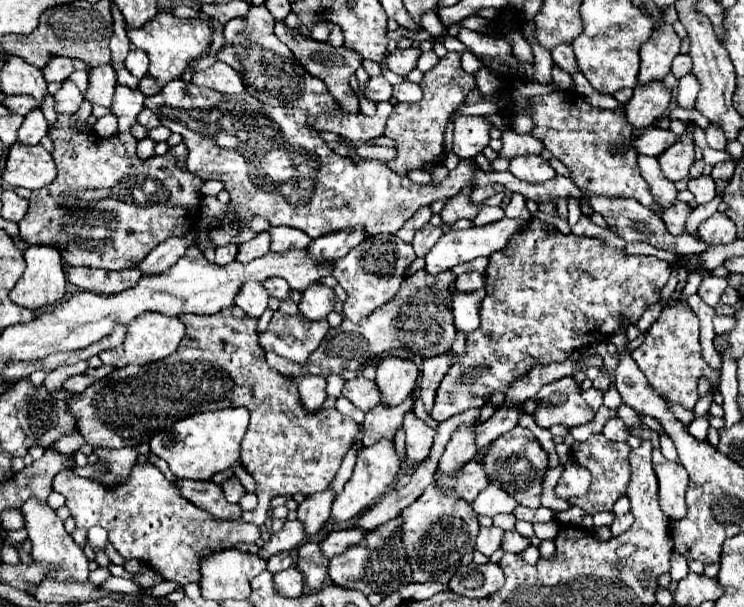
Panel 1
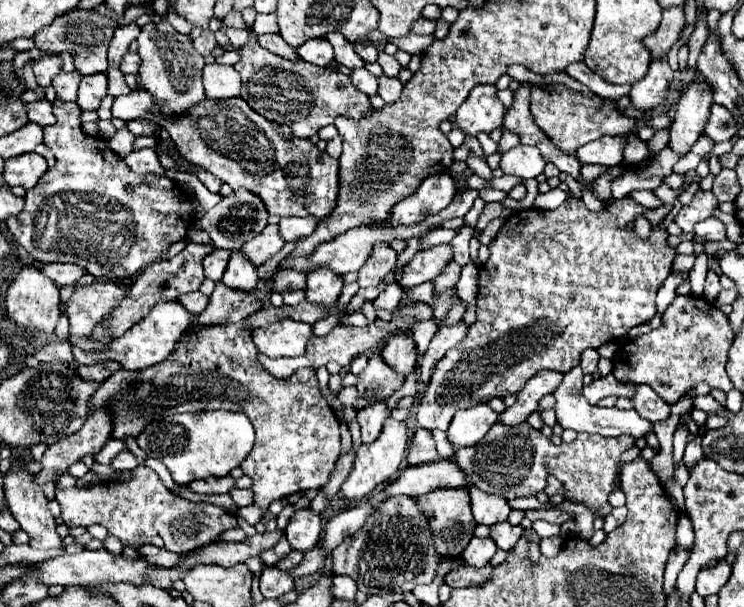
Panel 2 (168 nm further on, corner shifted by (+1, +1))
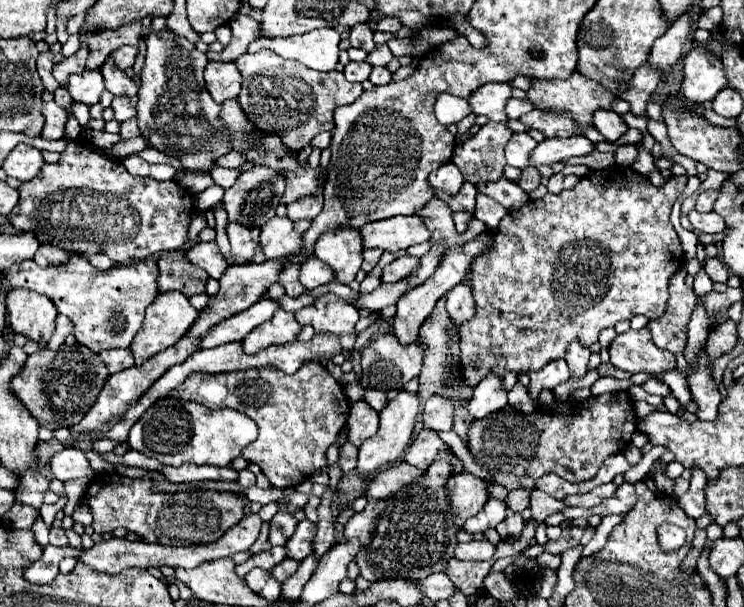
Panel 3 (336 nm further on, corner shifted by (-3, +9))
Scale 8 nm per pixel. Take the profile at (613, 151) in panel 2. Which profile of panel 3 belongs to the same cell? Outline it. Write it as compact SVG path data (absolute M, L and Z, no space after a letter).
M585 136L571 138L545 138L537 144L537 148L529 154L529 166L551 166L555 162L563 162L571 156L585 156L593 152L593 142Z

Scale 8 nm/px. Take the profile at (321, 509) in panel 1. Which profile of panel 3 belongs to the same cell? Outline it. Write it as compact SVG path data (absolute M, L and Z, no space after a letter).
M301 520L297 524L297 530L293 532L293 536L287 540L285 548L287 548L287 558L291 560L305 560L311 552L313 552L313 538L317 534L317 526L311 524L309 520Z

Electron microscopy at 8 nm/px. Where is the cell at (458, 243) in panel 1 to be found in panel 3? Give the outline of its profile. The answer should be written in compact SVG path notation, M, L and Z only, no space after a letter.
M403 256L403 258L397 258L393 260L391 264L387 264L381 272L381 282L385 284L391 284L391 282L399 282L401 278L405 278L409 272L413 272L419 264L419 258L413 258L413 256Z

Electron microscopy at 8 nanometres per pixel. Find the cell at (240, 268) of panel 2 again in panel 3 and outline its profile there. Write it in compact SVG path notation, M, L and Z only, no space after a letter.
M227 222L227 236L231 242L235 264L251 262L253 252L259 244L259 234L261 234L261 228L245 228L241 224Z

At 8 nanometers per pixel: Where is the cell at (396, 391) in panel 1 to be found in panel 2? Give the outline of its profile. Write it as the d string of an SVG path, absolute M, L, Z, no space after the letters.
M391 336L381 352L385 364L399 372L401 376L409 376L415 370L417 364L417 352L415 344L409 336Z

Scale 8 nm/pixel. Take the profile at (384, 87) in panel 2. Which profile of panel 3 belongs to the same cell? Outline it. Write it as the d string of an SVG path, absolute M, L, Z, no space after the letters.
M375 66L369 74L369 80L375 84L375 86L383 86L383 84L389 84L391 82L391 72L385 68L385 66Z

